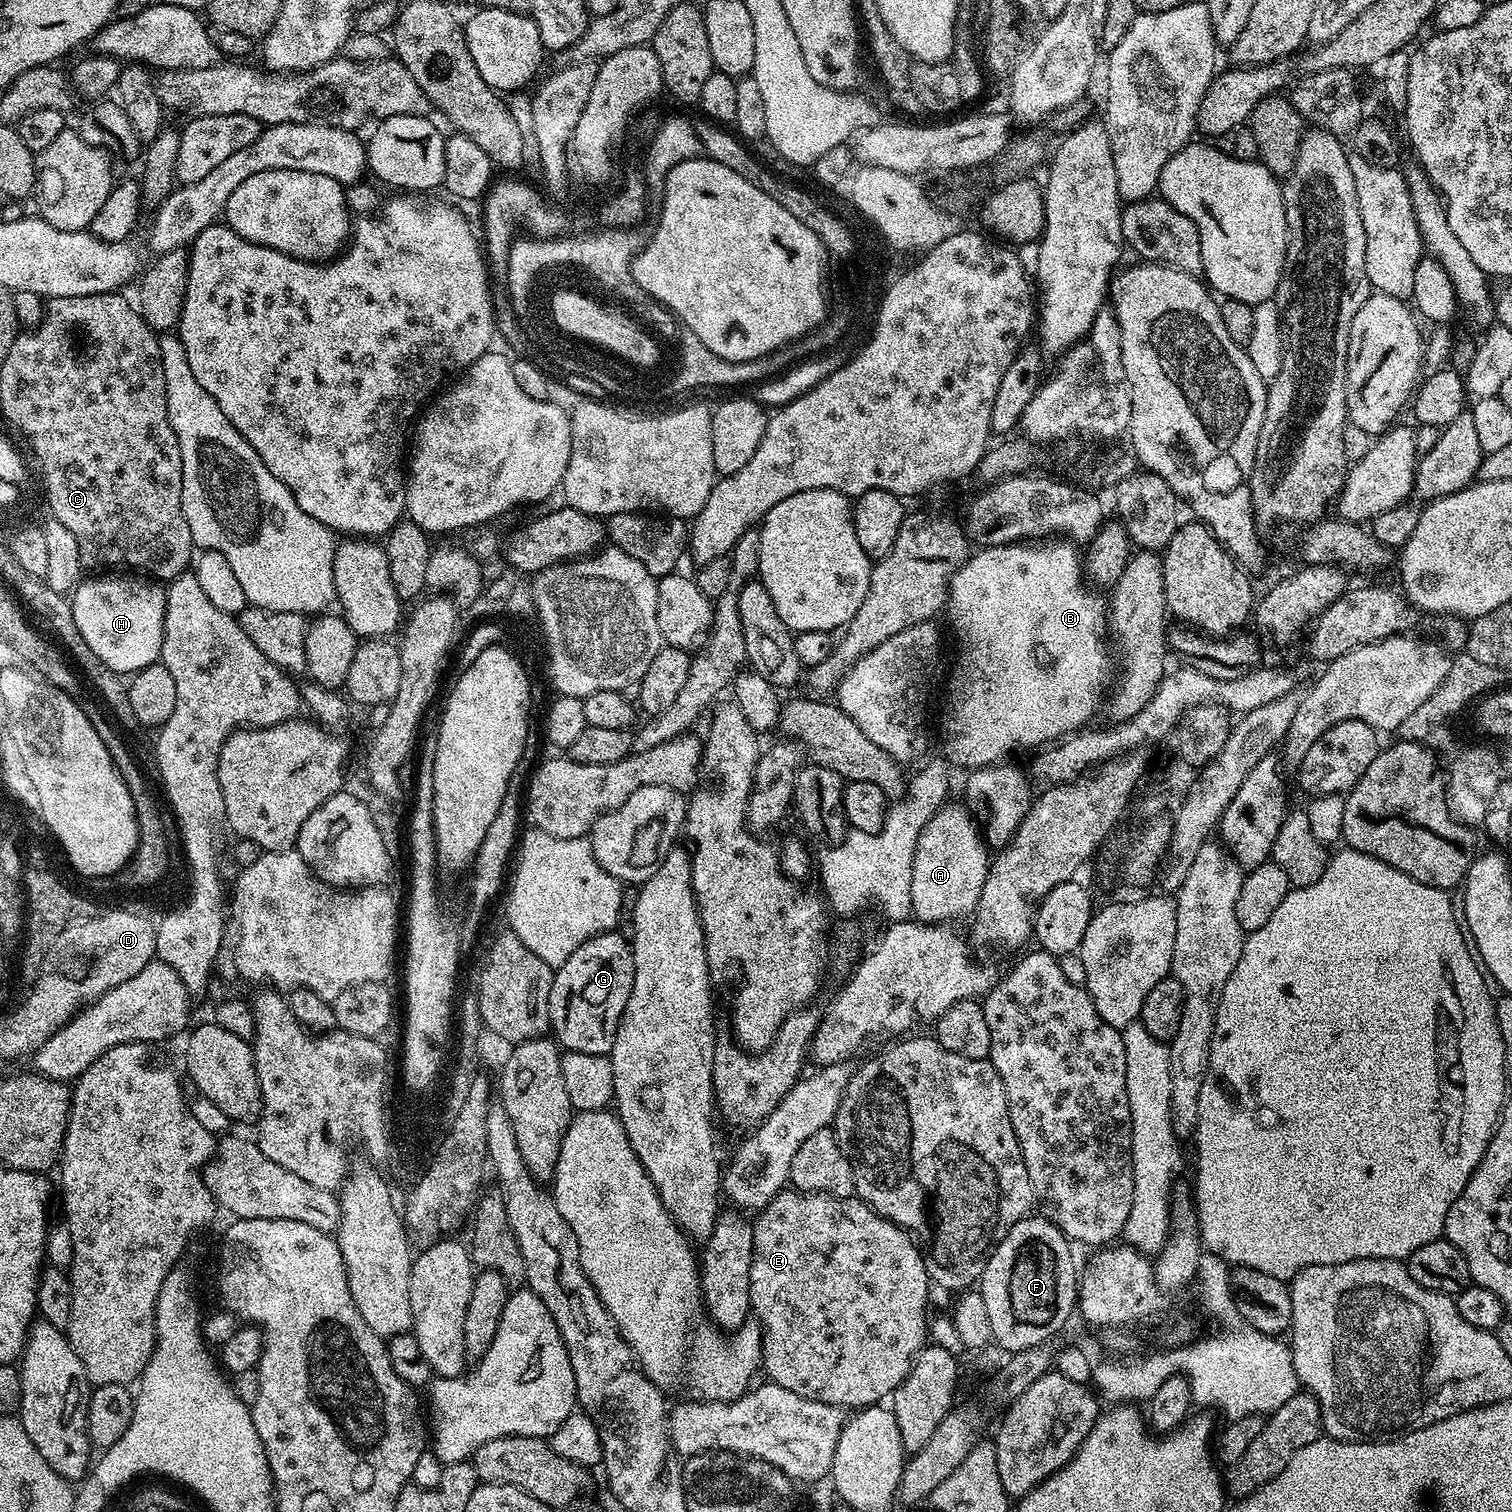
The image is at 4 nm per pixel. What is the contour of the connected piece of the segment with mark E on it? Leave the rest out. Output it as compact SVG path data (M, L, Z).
M785 1190L777 1194L757 1216L760 1217L752 1224L754 1258L750 1266L750 1298L752 1299L750 1308L762 1333L762 1372L768 1375L765 1377L771 1383L782 1386L802 1398L810 1398L814 1402L826 1402L830 1406L838 1406L845 1410L859 1410L887 1401L897 1386L908 1377L916 1355L920 1353L921 1348L925 1347L929 1339L930 1281L924 1265L921 1245L905 1228L900 1228L886 1217L878 1215L870 1205L852 1196L830 1196L827 1192Z

